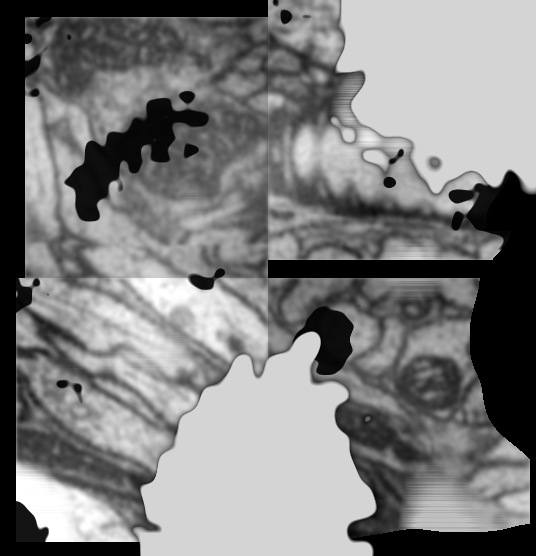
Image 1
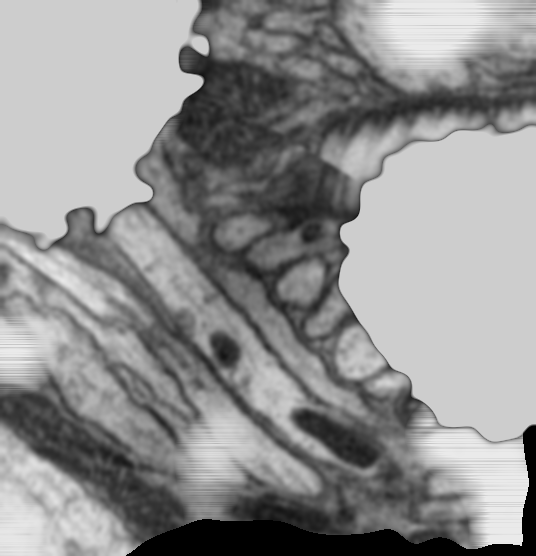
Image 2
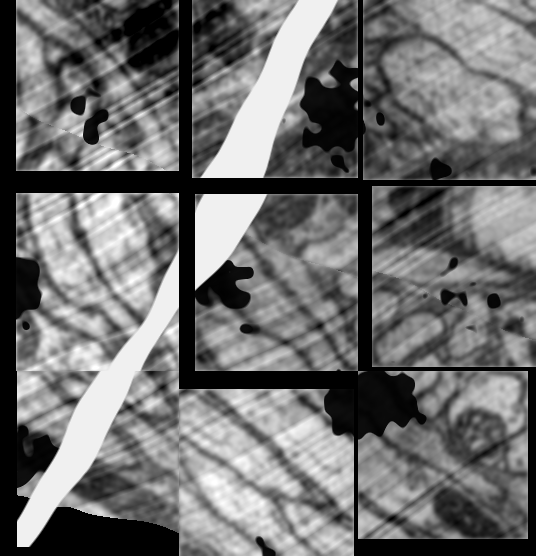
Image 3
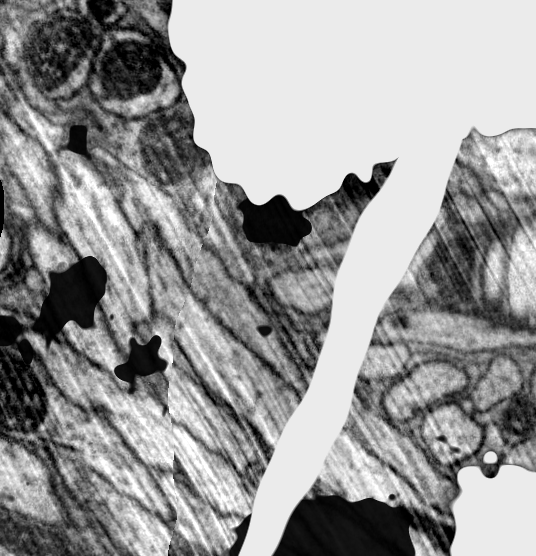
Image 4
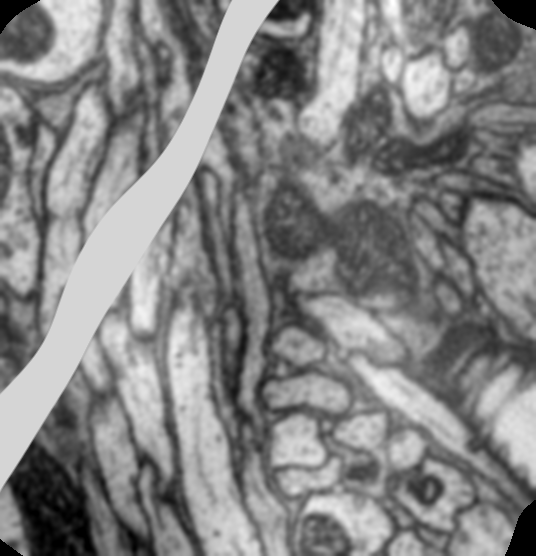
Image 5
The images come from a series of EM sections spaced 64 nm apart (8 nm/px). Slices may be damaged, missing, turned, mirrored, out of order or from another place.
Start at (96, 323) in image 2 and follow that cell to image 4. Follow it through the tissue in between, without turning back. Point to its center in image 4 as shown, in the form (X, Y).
(219, 483)

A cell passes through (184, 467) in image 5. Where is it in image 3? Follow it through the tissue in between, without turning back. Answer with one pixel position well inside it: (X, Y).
(399, 486)

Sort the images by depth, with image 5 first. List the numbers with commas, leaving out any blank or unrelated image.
5, 3, 4, 1, 2

